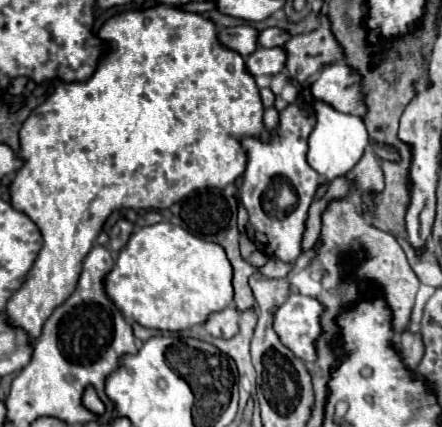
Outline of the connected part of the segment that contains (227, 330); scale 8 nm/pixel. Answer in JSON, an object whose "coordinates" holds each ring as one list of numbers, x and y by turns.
{"coordinates":[[231,305,231,307,223,309,223,311,211,313,211,315,207,317,207,321,203,323,203,329,205,329,207,333,211,333,213,337,229,339,229,337,233,337,233,335,239,331,237,319,239,319,237,309]]}

